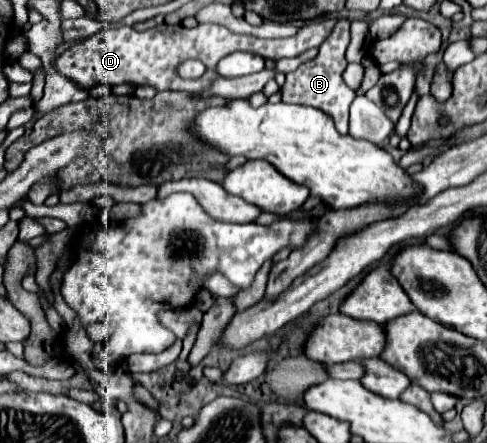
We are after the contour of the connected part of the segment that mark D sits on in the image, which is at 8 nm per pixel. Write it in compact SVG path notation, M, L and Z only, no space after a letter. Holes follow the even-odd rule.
M326 19L322 23L312 23L302 27L294 37L288 39L260 39L252 35L238 35L226 29L218 23L200 23L192 29L184 25L158 25L146 31L134 31L132 27L108 27L100 33L76 43L72 49L64 51L56 63L54 69L76 83L82 89L92 89L96 85L152 85L156 91L188 91L188 93L200 93L206 91L220 75L216 73L216 65L222 57L234 53L234 51L250 51L256 55L262 55L264 59L282 59L282 57L298 57L308 49L314 49L326 39L326 31L334 27L336 19ZM182 59L200 59L206 65L206 73L196 81L186 81L178 77L176 65Z

